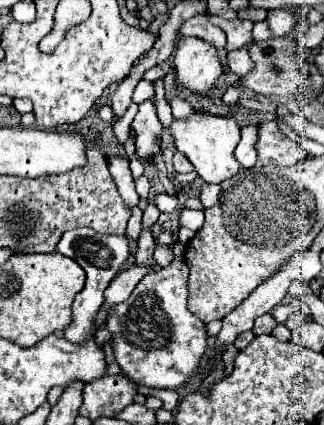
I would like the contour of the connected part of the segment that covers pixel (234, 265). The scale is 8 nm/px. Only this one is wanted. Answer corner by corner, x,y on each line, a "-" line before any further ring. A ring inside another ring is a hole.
220,204
204,208
204,214
206,214
204,226
186,244
184,262
190,268
188,274
190,312
198,316
202,322
212,322
222,320
256,286
260,286
272,274
276,274
292,258
294,246
274,246
274,250
266,250
266,246
250,246
250,242
242,242
242,238
234,238
234,234
226,230
226,214
222,214

